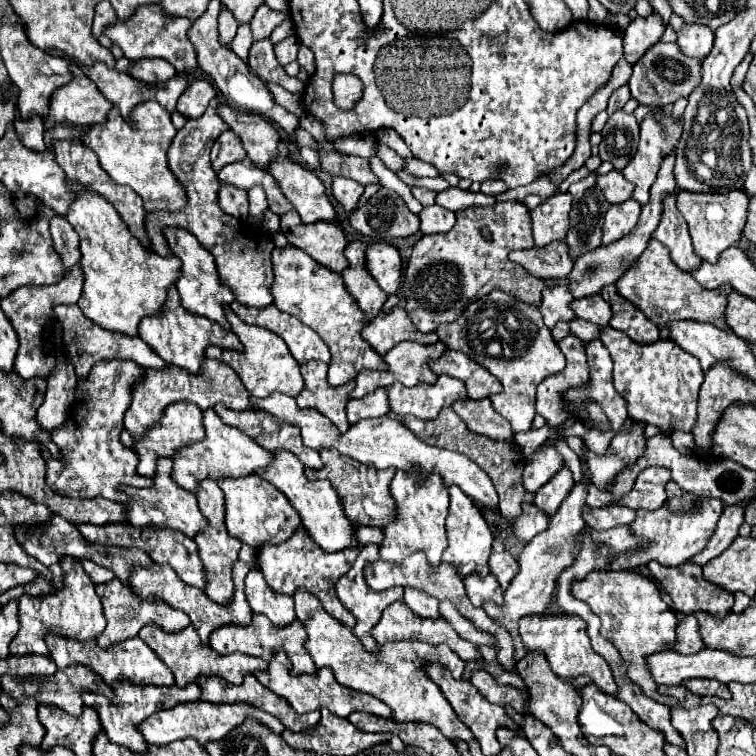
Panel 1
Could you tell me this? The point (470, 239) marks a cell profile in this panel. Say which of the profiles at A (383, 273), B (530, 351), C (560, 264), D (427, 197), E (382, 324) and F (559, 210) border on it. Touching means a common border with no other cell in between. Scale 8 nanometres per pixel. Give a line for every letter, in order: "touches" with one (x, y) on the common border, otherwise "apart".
A: touches (403, 273)
B: touches (507, 294)
C: touches (521, 265)
D: apart
E: touches (414, 323)
F: touches (531, 227)

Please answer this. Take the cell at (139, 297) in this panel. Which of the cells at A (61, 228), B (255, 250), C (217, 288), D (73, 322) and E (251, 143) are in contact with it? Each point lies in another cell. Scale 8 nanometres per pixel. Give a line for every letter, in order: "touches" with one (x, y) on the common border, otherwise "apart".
A: touches (77, 236)
B: touches (160, 254)
C: touches (180, 268)
D: touches (102, 327)
E: apart

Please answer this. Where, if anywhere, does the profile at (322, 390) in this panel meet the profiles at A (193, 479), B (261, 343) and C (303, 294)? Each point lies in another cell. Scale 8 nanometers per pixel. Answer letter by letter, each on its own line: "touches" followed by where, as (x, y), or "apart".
A: apart
B: touches (303, 380)
C: touches (337, 385)

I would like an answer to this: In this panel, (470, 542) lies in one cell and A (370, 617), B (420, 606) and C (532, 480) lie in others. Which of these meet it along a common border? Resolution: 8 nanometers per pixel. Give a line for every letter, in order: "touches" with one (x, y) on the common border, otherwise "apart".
A: apart
B: apart
C: apart

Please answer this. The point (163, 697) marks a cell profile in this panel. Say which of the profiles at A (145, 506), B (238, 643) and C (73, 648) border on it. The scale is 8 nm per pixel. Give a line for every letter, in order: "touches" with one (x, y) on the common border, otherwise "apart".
A: apart
B: apart
C: touches (142, 685)

